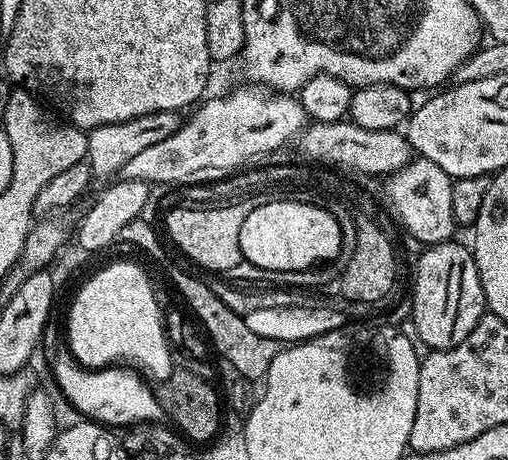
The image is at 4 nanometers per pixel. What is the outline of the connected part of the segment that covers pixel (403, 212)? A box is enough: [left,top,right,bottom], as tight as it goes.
[385,157,457,245]

